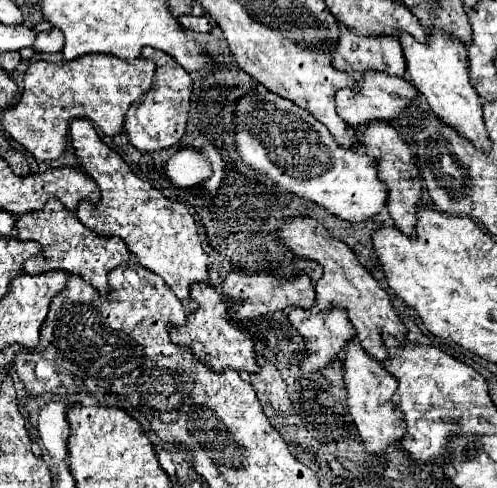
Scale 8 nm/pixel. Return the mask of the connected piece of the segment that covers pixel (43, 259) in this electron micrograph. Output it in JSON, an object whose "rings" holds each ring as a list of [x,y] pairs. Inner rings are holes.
{"rings":[[[49,200],[43,210],[27,212],[17,220],[17,238],[19,240],[35,240],[41,244],[41,254],[29,258],[25,270],[29,274],[41,274],[49,270],[63,270],[67,274],[77,274],[95,286],[101,294],[109,294],[109,272],[123,262],[133,258],[131,250],[119,238],[107,238],[91,232],[87,226],[79,222],[79,218],[69,212],[59,200]]]}

